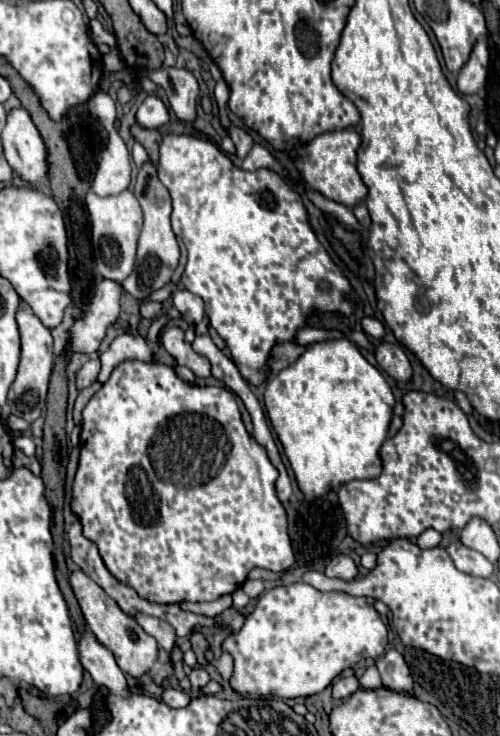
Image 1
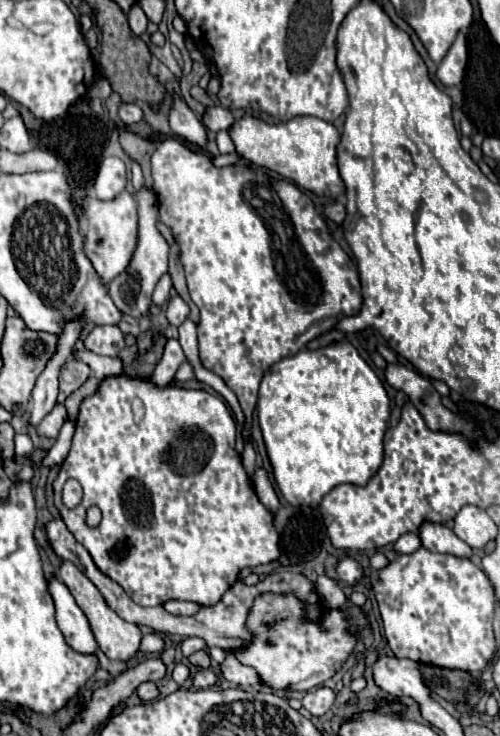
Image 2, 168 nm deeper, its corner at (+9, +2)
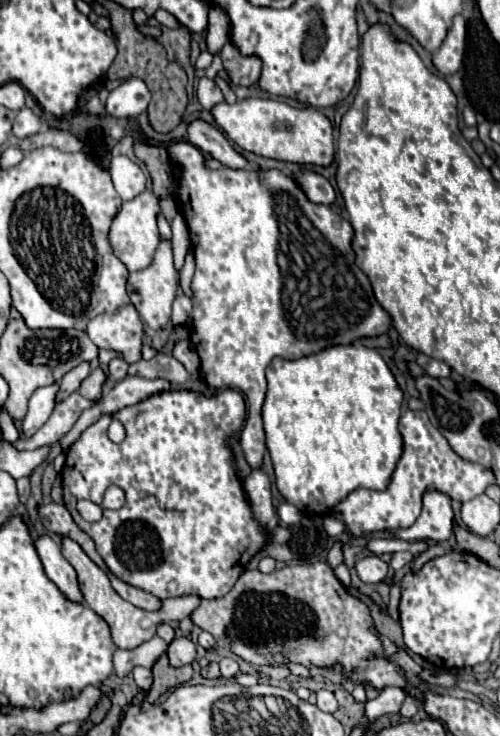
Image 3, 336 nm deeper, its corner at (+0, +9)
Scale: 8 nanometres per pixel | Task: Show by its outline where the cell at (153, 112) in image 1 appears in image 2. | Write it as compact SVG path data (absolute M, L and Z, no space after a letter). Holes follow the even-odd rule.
M121 102L117 114L119 114L123 124L135 124L135 122L139 122L143 118L141 108L137 104L133 104L133 102Z

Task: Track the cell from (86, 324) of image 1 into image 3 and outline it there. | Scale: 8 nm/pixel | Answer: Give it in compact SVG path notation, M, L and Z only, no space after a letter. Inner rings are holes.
M58 383L40 387L28 403L28 413L22 421L22 433L32 437L50 417L54 405L56 405L56 393L58 393Z

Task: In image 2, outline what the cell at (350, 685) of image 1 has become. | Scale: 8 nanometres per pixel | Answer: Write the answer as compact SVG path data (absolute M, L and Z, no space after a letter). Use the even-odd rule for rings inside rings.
M325 686L313 688L303 696L303 706L313 716L323 716L331 708L333 702L335 702L335 692L331 688L325 688Z

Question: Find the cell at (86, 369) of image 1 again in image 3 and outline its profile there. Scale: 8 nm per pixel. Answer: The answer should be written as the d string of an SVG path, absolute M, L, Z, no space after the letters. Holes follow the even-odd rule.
M80 363L80 365L76 365L76 369L70 369L62 379L60 379L60 391L58 391L58 395L56 395L56 401L62 401L62 399L66 399L70 393L74 393L78 387L80 387L80 383L88 377L88 373L90 373L90 363Z

